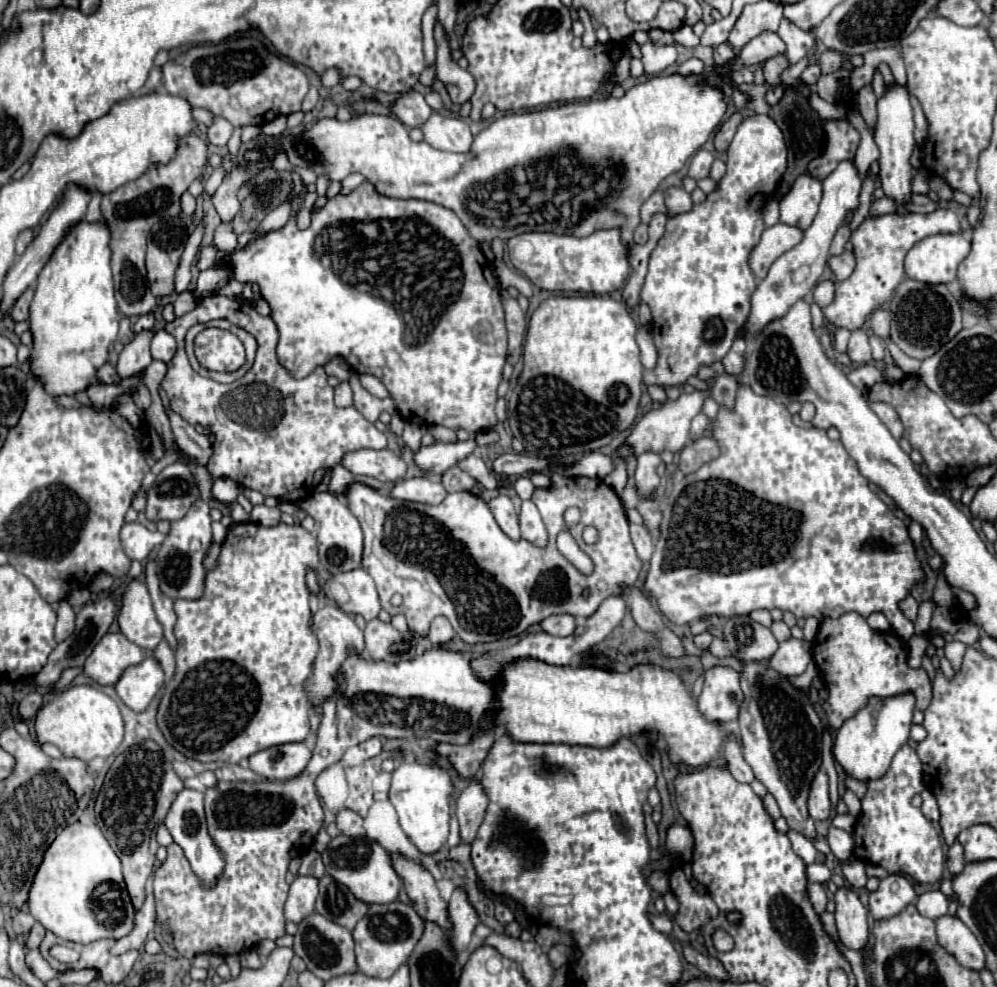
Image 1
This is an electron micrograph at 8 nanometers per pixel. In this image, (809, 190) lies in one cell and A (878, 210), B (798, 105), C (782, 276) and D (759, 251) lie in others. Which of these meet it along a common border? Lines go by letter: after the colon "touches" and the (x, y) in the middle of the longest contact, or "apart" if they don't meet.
A: apart
B: touches (792, 184)
C: touches (818, 206)
D: touches (792, 224)

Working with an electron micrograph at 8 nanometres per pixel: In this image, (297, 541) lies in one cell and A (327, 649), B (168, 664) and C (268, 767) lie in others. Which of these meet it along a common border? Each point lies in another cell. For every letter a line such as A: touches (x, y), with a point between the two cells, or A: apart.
A: touches (314, 659)
B: touches (174, 668)
C: touches (292, 742)

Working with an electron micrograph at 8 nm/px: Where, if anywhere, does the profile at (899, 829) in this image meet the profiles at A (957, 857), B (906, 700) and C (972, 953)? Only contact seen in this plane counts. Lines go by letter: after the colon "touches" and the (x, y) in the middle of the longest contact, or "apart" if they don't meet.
A: touches (946, 857)
B: touches (889, 765)
C: apart

